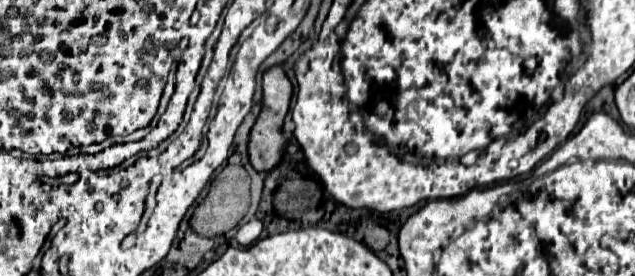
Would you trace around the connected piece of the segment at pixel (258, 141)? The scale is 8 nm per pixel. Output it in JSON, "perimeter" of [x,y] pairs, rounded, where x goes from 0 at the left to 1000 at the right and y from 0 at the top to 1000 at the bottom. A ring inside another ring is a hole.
{"perimeter":[[[427,239],[424,254],[417,254],[417,268],[414,268],[414,384],[411,384],[411,406],[408,406],[398,464],[395,464],[392,529],[389,529],[392,587],[405,623],[424,623],[443,580],[443,558],[446,558],[443,457],[446,457],[446,428],[455,399],[458,333],[461,333],[461,312],[443,239]]]}

